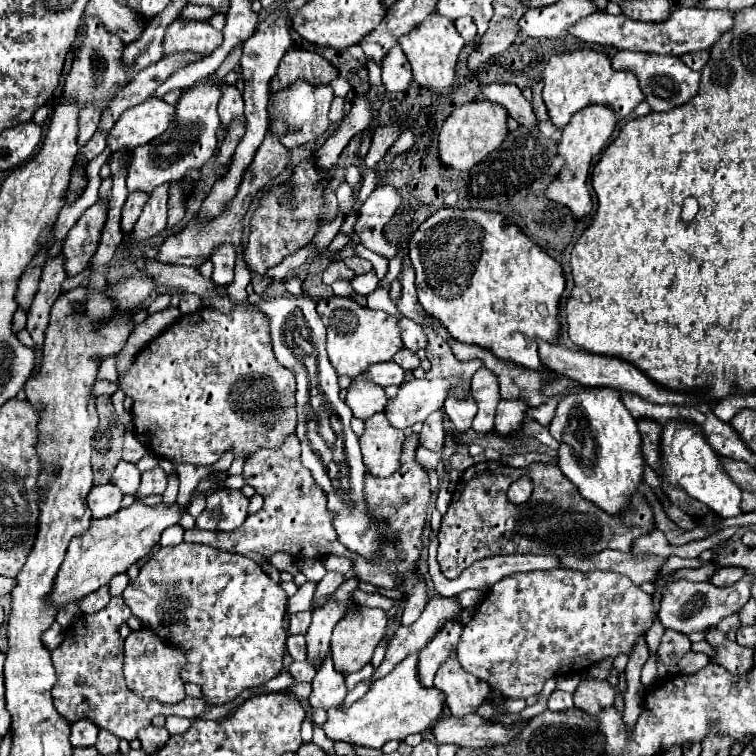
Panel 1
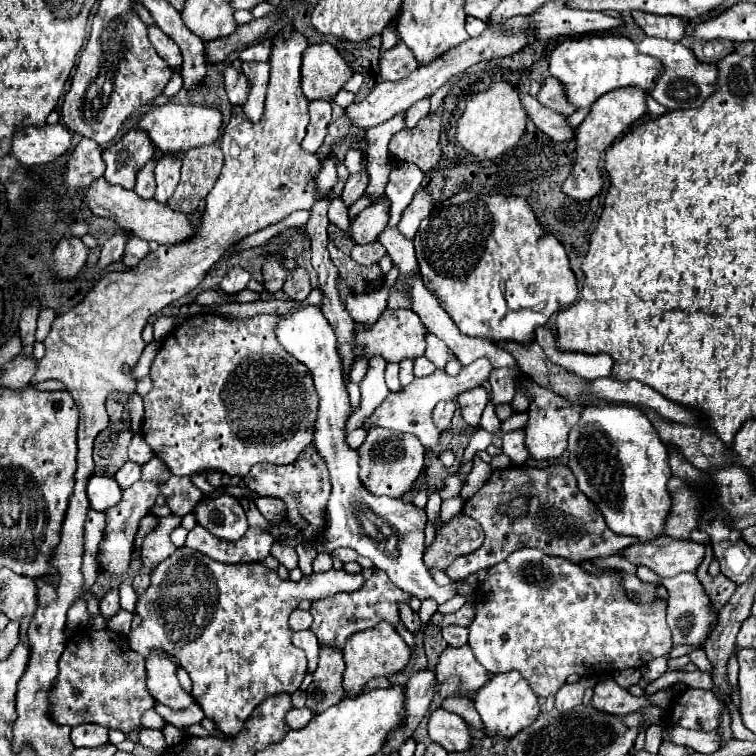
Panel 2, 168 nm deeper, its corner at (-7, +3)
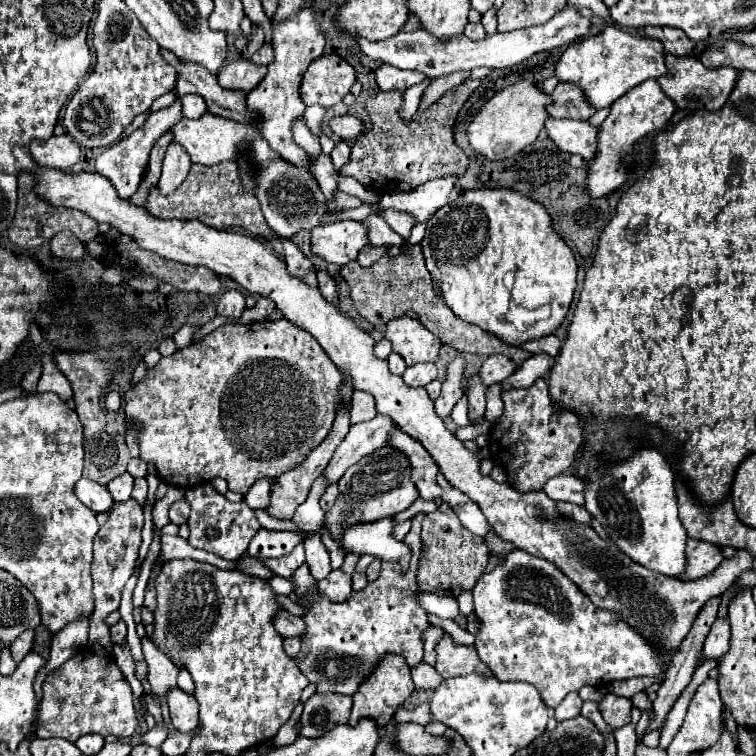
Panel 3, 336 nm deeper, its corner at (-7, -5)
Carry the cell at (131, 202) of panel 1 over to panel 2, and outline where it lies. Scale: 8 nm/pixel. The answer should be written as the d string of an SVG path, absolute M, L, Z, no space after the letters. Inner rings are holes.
M153 158L149 160L149 164L145 168L139 170L137 174L137 182L135 182L135 192L141 196L141 198L153 198L155 194L155 176L153 176L153 168L155 168L157 162L153 162Z

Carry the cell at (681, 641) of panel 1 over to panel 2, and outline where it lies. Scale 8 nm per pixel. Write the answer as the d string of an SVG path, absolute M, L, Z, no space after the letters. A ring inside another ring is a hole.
M699 648L699 650L693 650L691 654L691 660L693 660L693 664L701 670L701 672L707 672L707 674L711 674L711 670L713 670L713 664L707 660L707 656L705 656L705 652Z

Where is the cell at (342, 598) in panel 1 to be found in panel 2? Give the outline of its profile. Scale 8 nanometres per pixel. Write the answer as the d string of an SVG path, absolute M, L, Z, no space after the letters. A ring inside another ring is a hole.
M321 648L319 668L313 674L313 682L307 688L307 702L313 714L321 714L327 708L339 704L345 698L343 690L343 654L337 648Z

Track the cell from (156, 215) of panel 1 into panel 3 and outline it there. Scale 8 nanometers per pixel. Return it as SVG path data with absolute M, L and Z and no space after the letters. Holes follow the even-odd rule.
M169 144L165 160L163 160L163 174L159 178L159 190L169 196L171 192L175 192L181 182L185 180L187 172L191 168L191 160L189 154L185 154L185 150L179 144Z

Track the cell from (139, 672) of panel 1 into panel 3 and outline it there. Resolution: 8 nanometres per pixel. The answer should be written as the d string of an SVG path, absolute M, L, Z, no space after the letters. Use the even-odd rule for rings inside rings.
M179 688L167 692L167 704L171 712L171 722L179 732L191 732L199 724L197 700Z

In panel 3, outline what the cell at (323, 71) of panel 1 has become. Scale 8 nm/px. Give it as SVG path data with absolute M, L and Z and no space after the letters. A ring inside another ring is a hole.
M323 54L307 68L301 84L301 100L305 106L319 104L331 108L341 102L355 84L355 70L337 54Z

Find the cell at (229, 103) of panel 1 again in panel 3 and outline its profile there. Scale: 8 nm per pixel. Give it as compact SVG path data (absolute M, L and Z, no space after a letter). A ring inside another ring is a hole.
M241 60L241 62L231 62L219 70L219 84L223 88L233 88L241 92L251 92L267 74L267 68L253 64L251 60Z

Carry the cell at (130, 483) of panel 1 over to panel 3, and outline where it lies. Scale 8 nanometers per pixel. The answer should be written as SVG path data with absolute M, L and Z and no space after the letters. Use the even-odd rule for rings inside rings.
M129 472L121 474L119 478L113 478L109 484L107 484L111 496L115 502L125 502L131 498L131 490L133 490L133 476L129 476Z

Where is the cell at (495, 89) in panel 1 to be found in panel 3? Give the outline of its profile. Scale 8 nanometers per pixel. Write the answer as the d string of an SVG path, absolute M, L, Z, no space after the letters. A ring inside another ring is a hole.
M547 118L545 130L549 138L569 154L579 154L587 162L595 156L595 144L597 144L597 128L589 122L581 120L557 120Z

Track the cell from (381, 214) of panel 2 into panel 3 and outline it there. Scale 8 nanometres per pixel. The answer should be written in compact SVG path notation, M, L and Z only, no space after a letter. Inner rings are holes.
M343 220L329 226L317 226L311 232L313 254L333 264L349 264L357 258L359 250L369 246L369 234L365 222Z

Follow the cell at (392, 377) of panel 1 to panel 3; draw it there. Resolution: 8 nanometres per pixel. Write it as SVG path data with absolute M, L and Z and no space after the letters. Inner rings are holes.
M431 362L409 366L409 368L405 370L405 374L403 374L405 384L409 384L411 388L425 386L427 382L431 382L431 380L435 380L435 378L437 378L437 366L431 364Z

